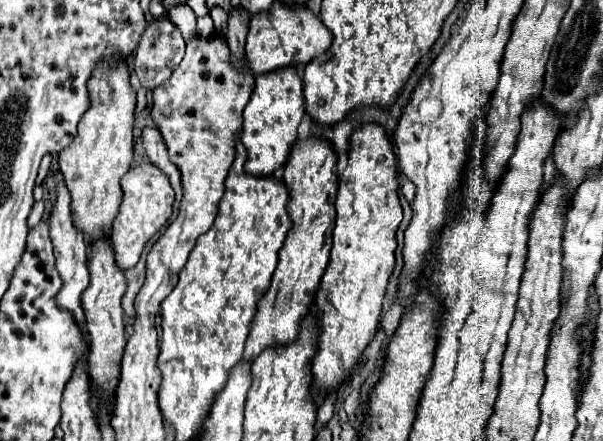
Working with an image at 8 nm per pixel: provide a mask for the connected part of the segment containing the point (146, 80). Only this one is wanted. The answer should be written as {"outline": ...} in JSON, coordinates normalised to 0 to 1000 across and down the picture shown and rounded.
{"outline":[[[259,43],[232,84],[222,161],[242,202],[269,193],[305,129],[305,88],[282,43]]]}

